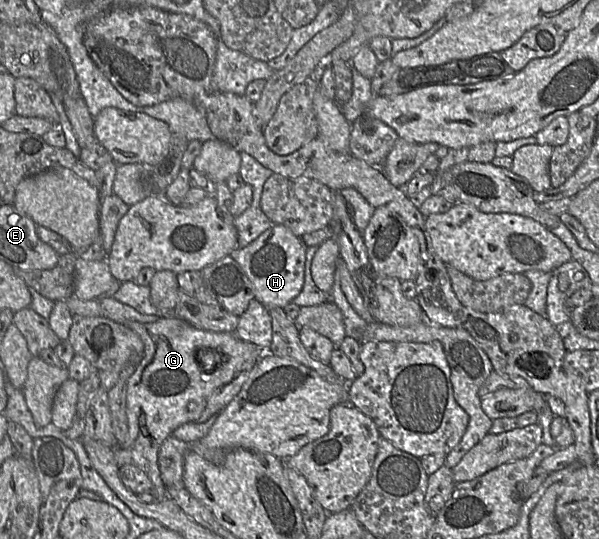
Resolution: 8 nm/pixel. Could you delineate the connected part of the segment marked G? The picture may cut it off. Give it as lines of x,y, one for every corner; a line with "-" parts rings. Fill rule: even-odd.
177,317
159,318
148,324
138,321
123,324
141,338
144,356
127,382
128,437
122,446
114,448
114,459
119,468
134,465
143,470
156,492
156,502
162,502
168,498
158,464
158,452
163,441
179,426
196,422
211,394
229,383
236,373
252,370
264,350
240,339
235,332
201,330
-
203,348
215,350
222,356
221,363
212,371
203,370
197,361
198,351

